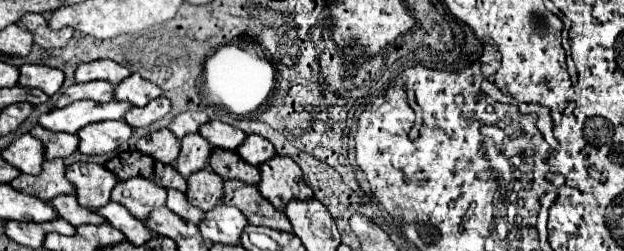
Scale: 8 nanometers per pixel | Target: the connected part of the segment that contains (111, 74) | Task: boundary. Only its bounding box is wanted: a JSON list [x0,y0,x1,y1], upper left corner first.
[75,59,131,85]

